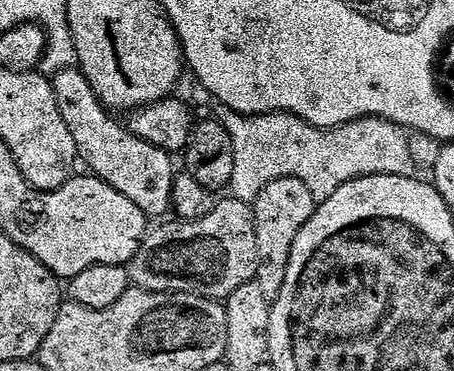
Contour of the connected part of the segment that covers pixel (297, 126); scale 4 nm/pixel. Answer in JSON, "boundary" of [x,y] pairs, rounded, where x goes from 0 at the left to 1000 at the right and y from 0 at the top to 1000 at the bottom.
{"boundary":[[[502,294],[487,305],[485,323],[502,345],[520,410],[520,456],[502,512],[520,539],[548,550],[568,536],[599,485],[619,480],[670,485],[694,547],[707,550],[786,480],[822,469],[901,480],[916,458],[907,410],[899,410],[896,353],[852,318],[795,318],[709,350],[650,307],[524,307]]]}

